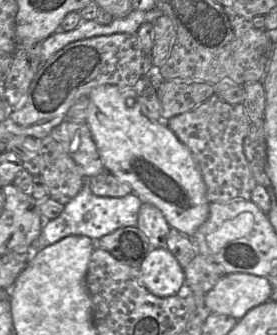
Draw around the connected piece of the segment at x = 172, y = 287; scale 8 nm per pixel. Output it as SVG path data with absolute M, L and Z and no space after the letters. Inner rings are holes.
M167 247L152 248L140 269L144 285L156 296L176 295L185 284L184 269Z

